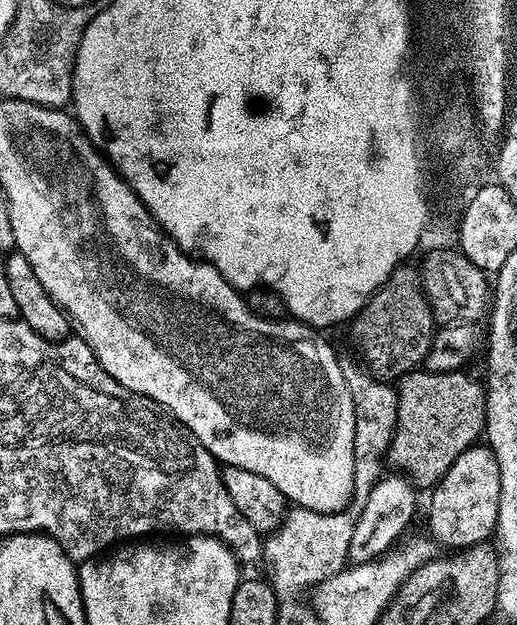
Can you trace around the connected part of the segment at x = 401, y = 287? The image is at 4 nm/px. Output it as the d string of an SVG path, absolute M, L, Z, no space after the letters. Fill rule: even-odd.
M402 264L391 272L391 276L369 298L368 304L352 319L353 338L365 357L368 373L382 380L400 380L412 370L418 369L429 355L435 333L435 319L429 297L425 294L421 271L416 265Z

